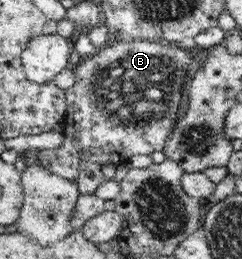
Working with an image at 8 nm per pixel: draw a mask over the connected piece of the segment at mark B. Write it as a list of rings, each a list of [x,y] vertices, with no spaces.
[[[119,37],[112,45],[97,50],[95,55],[76,59],[72,65],[74,85],[65,91],[67,115],[63,121],[63,145],[50,151],[38,151],[39,160],[43,164],[49,164],[53,172],[77,181],[77,169],[82,161],[92,161],[99,165],[113,163],[122,167],[133,155],[151,155],[155,151],[161,151],[171,133],[171,126],[176,121],[181,103],[181,88],[185,83],[187,68],[194,57],[190,49],[191,46],[162,40]]]

